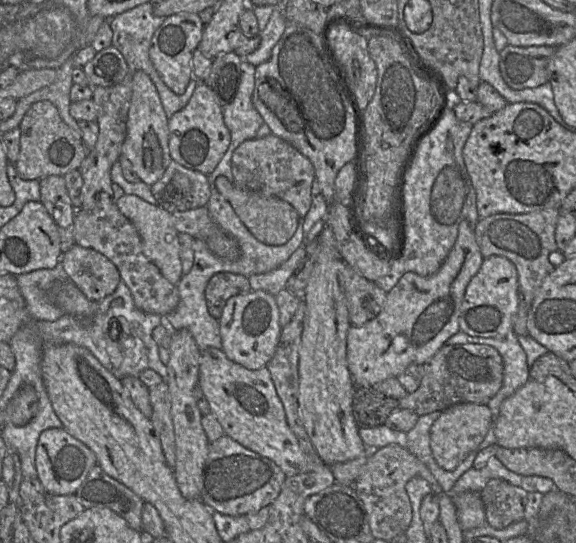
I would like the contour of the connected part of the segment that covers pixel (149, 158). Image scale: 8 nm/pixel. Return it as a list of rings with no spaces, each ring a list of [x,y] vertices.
[[[144,71],[133,73],[132,98],[122,155],[132,163],[141,182],[149,186],[162,178],[172,161],[169,151],[169,117],[165,113],[155,84]]]

